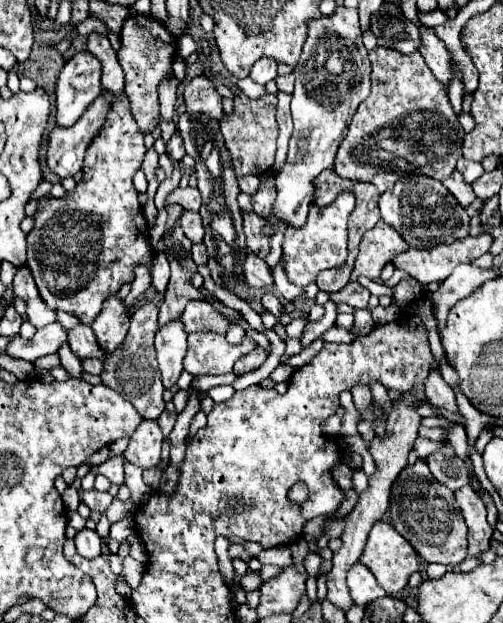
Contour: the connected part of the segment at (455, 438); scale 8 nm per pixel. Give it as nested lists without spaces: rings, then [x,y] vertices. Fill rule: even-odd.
[[[454,424],[454,428],[446,430],[448,432],[448,442],[454,446],[454,452],[466,462],[468,470],[472,472],[472,462],[470,462],[470,456],[468,456],[468,438],[466,438],[466,430],[458,424]]]

